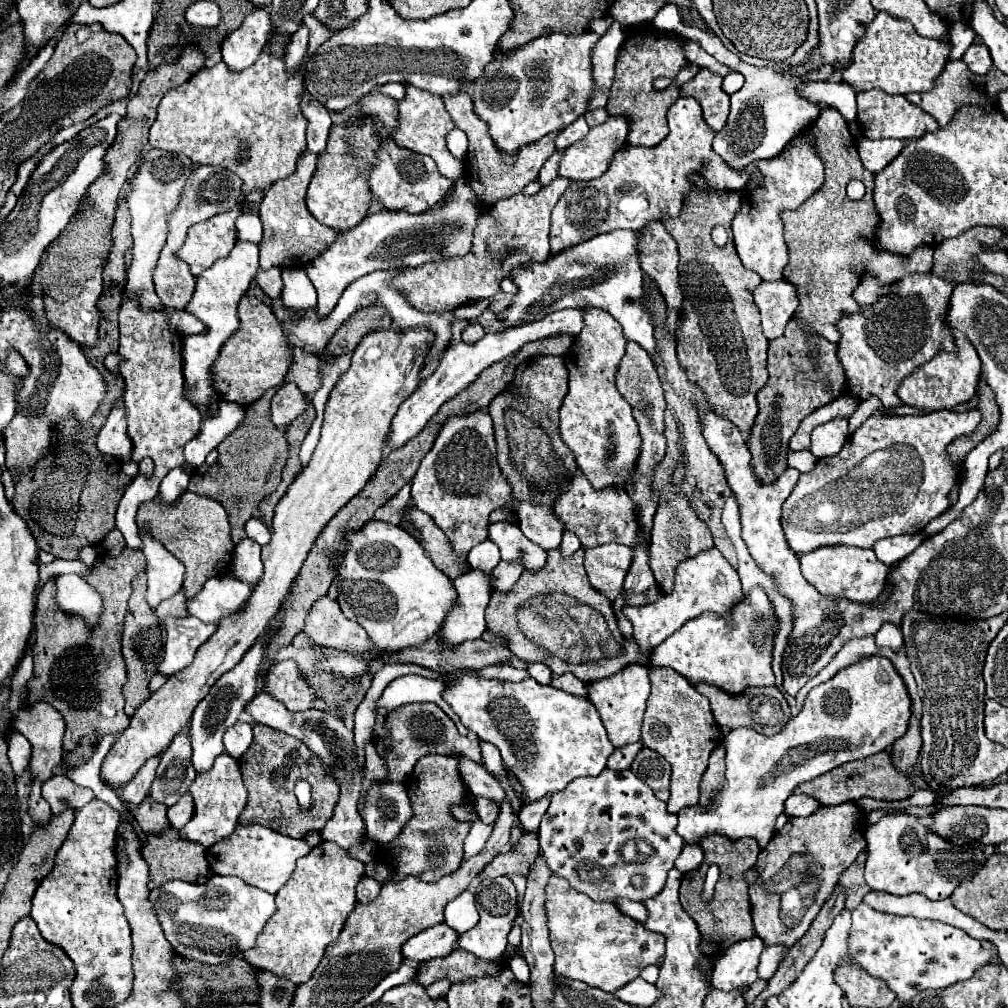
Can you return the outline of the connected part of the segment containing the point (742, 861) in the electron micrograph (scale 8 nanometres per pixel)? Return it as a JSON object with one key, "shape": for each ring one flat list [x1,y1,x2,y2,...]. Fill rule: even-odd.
{"shape":[[719,833,705,835,699,845,705,851,705,859,695,871,683,875,679,899,681,899,683,909,693,917,693,921,697,923,697,927,701,931,701,937,703,937,701,949,711,957,719,957,733,943,755,935,753,919,751,919,749,889,747,889,747,883,743,881,743,873,755,865,761,849,753,837,743,837,743,839,735,841,735,839,729,839,729,837,719,835],[709,865,719,867,719,881,717,881,713,899,709,903,705,903,701,899,701,891,703,891,703,883,705,883,705,875,707,875]]}

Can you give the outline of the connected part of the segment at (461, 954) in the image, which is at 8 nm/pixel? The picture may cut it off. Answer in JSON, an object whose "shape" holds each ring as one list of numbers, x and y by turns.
{"shape":[[455,949,447,957,423,963,423,969,419,969,417,979,421,985,427,987,437,979,449,979,453,983,453,981,465,981,469,977,483,977,485,973,497,973,501,967,505,967,511,955,513,949,507,949,507,957,503,957,503,961,481,961,479,957,463,949]]}

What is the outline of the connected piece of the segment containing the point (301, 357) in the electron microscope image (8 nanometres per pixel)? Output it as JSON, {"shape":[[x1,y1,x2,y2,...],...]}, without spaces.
{"shape":[[293,347,293,365,289,369,289,377,299,385,299,389,305,395,315,393,315,389,321,387,321,373,323,373,323,361,315,357,313,353,305,353,299,347]]}

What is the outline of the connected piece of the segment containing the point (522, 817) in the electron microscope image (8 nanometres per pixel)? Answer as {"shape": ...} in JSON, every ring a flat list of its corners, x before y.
{"shape":[[543,797,543,801,535,801,535,803,527,803,521,811,519,811,519,821,523,825,523,829,527,833,535,833,539,831,539,823,541,823,541,817,545,815,549,807,549,797]]}

